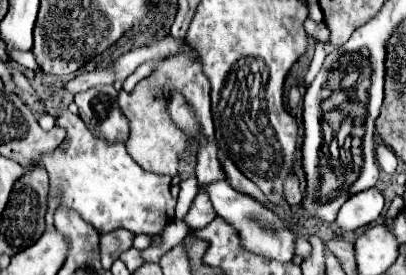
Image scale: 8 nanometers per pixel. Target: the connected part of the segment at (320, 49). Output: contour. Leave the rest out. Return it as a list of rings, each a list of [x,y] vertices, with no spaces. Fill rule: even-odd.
[[[319,42],[316,46],[315,53],[310,64],[309,70],[305,76],[305,87],[309,87],[317,73],[321,69],[325,57],[327,56],[324,50],[324,42]]]

